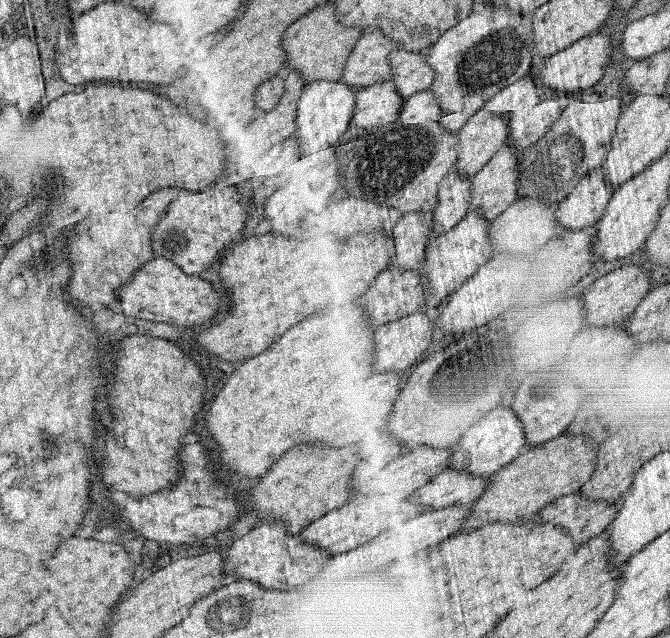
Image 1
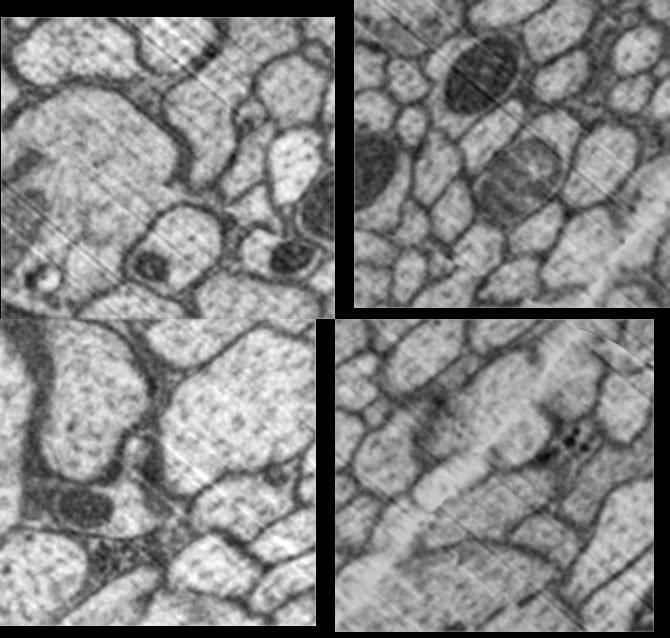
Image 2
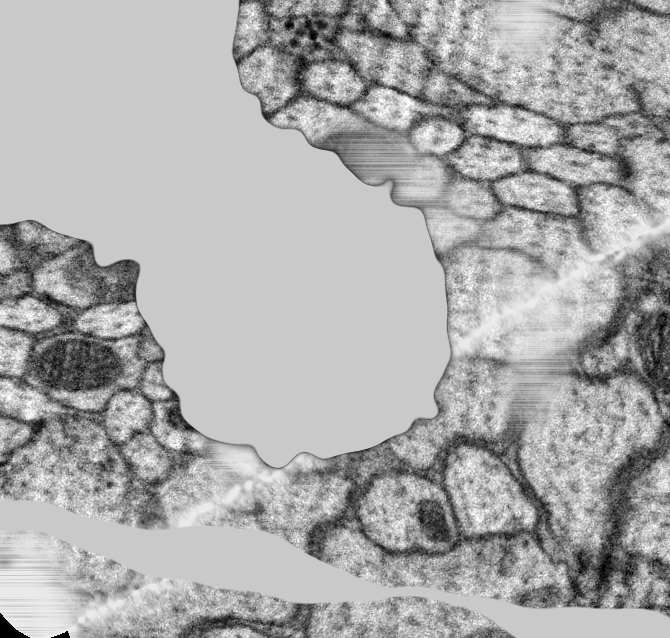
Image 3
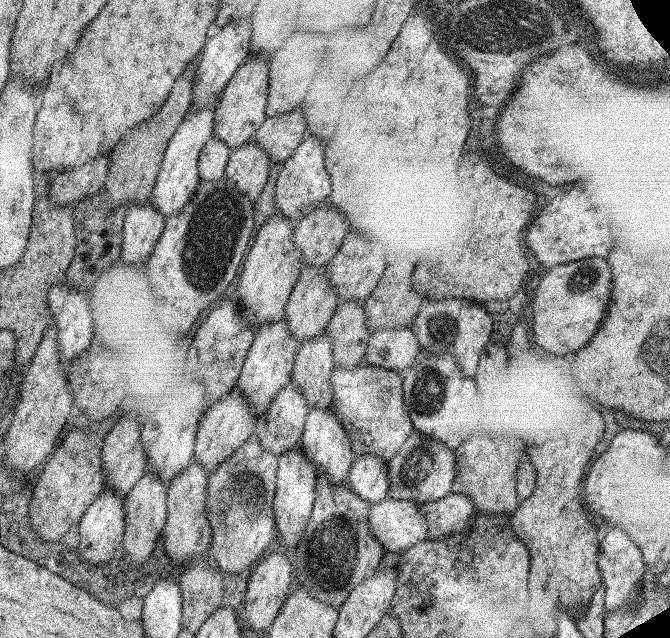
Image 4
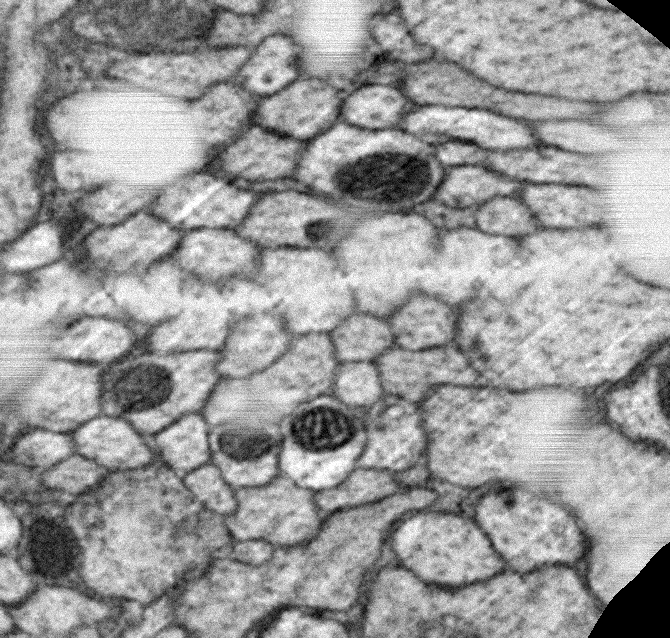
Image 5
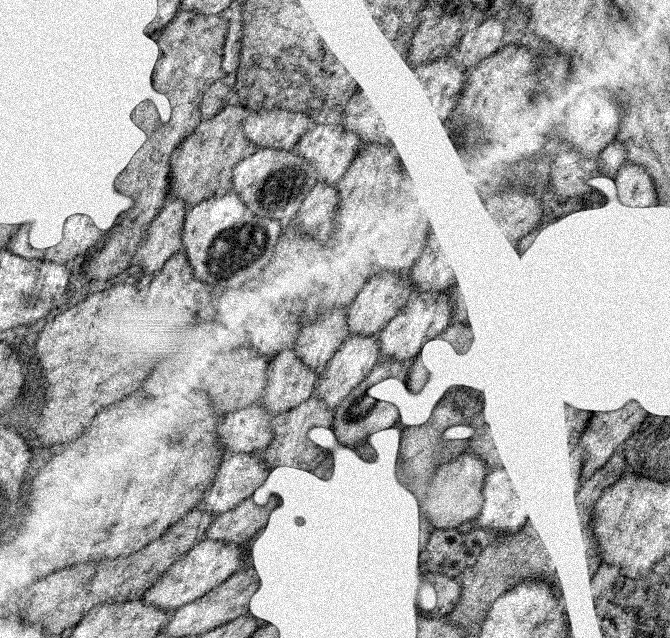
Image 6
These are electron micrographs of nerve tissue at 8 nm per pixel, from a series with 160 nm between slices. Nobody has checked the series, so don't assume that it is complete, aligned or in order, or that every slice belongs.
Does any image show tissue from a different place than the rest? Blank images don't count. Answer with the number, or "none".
none

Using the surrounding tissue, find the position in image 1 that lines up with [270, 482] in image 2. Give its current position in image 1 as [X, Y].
[298, 485]

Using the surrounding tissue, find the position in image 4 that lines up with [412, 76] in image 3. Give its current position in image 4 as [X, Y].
[135, 183]

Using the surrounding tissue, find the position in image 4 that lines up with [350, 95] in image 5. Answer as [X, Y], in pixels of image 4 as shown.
[131, 223]

